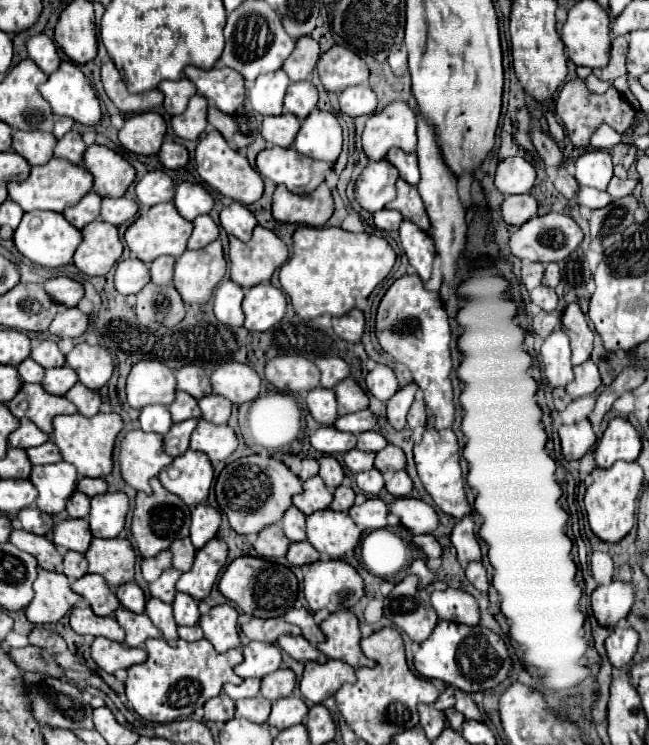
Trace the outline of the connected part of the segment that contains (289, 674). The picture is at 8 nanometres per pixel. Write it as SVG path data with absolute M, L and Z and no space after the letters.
M277 669L275 673L269 673L265 679L261 679L261 695L267 697L269 701L277 701L283 699L287 695L291 695L291 691L295 689L295 673L291 669Z

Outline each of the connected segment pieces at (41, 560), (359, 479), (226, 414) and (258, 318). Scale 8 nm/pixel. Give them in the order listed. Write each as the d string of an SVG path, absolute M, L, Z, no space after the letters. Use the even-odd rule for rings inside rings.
M15 529L11 533L11 539L9 541L15 547L31 553L37 559L39 567L43 567L47 571L55 571L57 565L61 563L61 551L47 537L41 537L41 535L35 535L35 533L27 533L23 529Z
M369 469L369 471L357 473L357 475L355 475L355 483L357 483L357 487L359 487L361 491L371 493L371 495L377 495L377 493L383 489L383 485L385 485L383 475L381 475L377 469Z
M215 393L199 399L199 407L201 407L201 417L209 423L227 423L231 417L231 401L227 401L225 397L219 397Z
M259 283L245 291L243 327L249 331L267 331L283 319L285 307L287 299L281 289L273 287L271 283Z

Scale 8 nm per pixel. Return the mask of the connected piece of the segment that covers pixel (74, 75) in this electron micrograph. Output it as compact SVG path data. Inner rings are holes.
M71 61L61 63L61 67L49 75L47 83L39 85L39 93L49 101L55 115L71 117L81 125L97 125L101 119L101 107L93 87Z

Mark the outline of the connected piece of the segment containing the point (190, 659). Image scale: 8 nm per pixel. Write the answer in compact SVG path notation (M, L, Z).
M147 639L145 651L149 655L147 661L127 669L125 695L135 713L147 721L167 723L189 717L195 709L203 707L211 697L219 695L225 683L243 681L233 671L233 667L243 661L243 655L237 649L217 653L207 639L195 643L185 643L183 639L179 639L175 647L167 645L165 639Z

